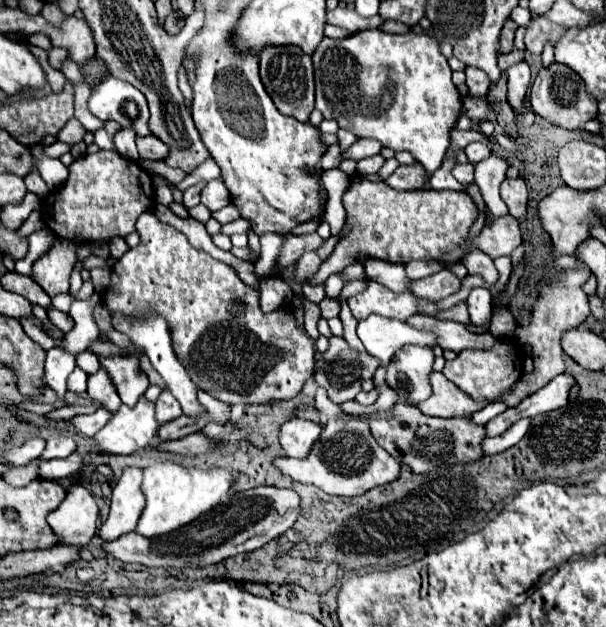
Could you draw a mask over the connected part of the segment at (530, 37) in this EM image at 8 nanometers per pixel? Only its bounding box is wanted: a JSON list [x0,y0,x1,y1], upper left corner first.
[524,16,566,56]

